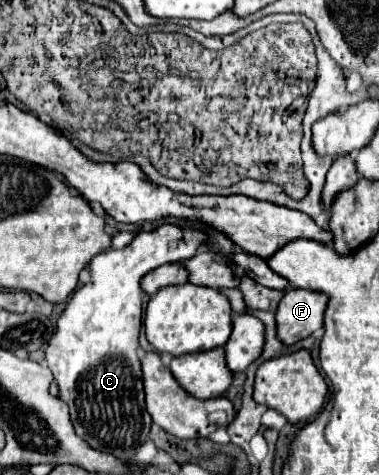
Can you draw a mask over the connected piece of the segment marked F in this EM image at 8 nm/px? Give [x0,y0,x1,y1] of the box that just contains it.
[278,289,328,345]

